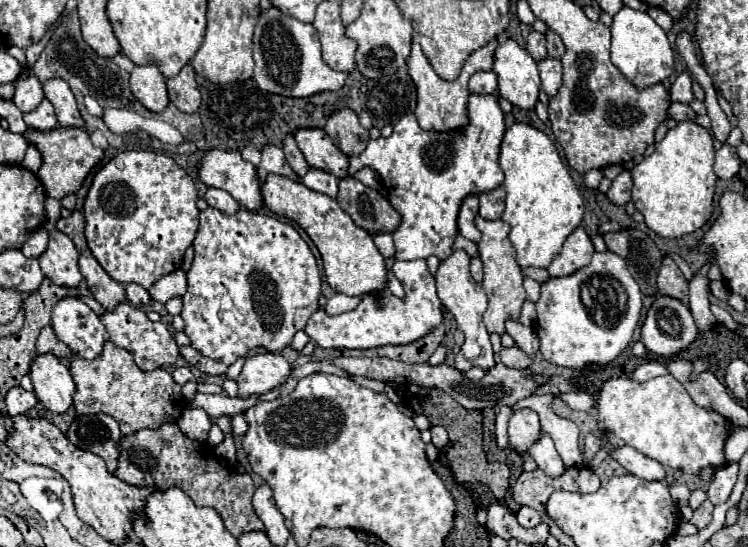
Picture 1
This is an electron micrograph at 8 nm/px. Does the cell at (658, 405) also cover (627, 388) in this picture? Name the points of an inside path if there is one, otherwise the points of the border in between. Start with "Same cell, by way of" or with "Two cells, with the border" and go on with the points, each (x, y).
Same cell, by way of (620, 391)

